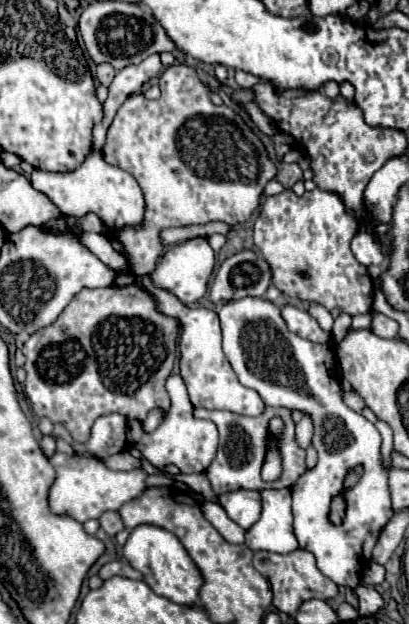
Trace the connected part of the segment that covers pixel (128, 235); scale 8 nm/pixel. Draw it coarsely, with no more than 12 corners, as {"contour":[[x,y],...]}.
{"contour":[[195,70],[119,108],[105,160],[145,194],[135,276],[163,226],[243,224],[277,168]]}

